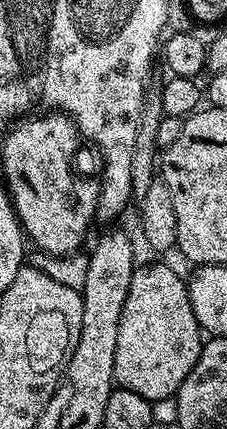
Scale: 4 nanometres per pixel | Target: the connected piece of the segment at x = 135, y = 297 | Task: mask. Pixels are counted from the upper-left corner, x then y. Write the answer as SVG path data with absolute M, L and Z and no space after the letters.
M140 263L131 275L129 292L117 326L117 348L113 358L114 383L152 402L170 401L178 393L181 382L185 382L189 370L193 370L204 343L205 336L193 314L184 277L179 277L167 264Z

